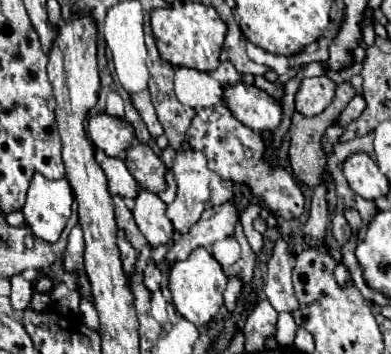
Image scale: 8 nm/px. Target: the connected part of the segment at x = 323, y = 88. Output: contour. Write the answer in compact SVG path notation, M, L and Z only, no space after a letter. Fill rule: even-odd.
M327 75L303 79L295 95L295 109L305 117L319 115L335 97L335 87L335 81L331 81Z

